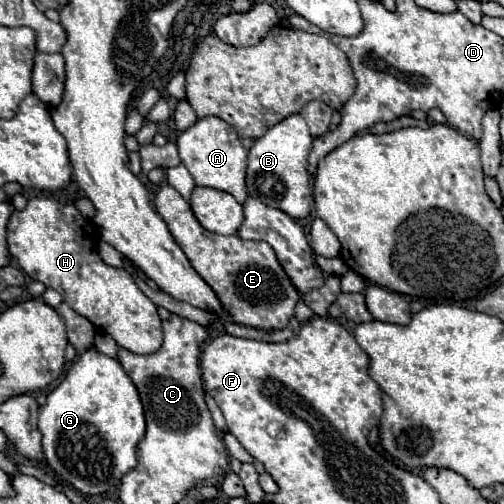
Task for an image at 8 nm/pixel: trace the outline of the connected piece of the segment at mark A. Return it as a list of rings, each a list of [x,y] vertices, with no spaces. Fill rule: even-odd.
[[[206,116],[196,120],[188,130],[180,132],[178,140],[180,160],[190,168],[198,186],[210,186],[232,194],[240,204],[246,200],[246,148],[242,146],[236,130],[218,116]]]

